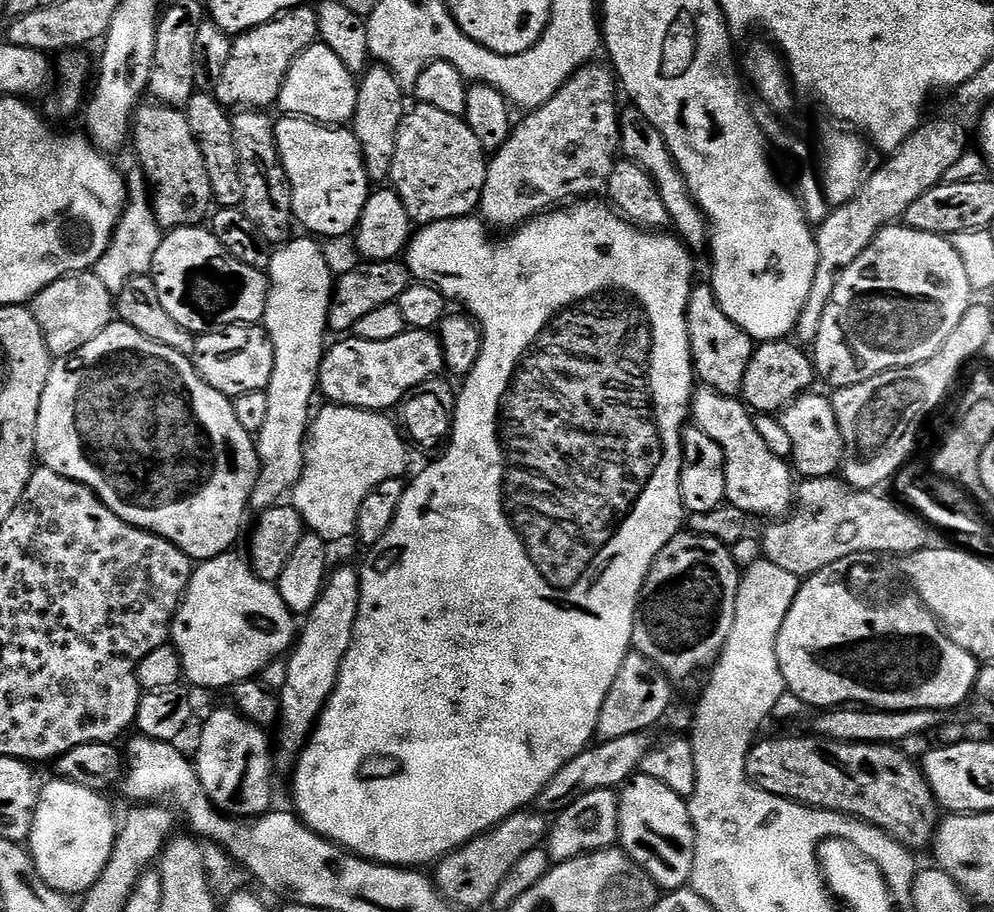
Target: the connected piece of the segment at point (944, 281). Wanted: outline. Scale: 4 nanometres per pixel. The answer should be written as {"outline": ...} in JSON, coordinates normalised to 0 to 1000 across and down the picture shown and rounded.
{"outline":[[[894,248],[886,251],[878,264],[859,284],[857,291],[841,304],[839,322],[835,322],[835,331],[827,344],[827,357],[823,357],[823,366],[819,374],[819,402],[822,413],[834,421],[834,427],[840,428],[859,423],[863,419],[871,419],[871,414],[879,414],[888,408],[894,408],[900,404],[910,404],[932,397],[948,384],[952,371],[960,366],[964,353],[972,344],[972,340],[980,332],[980,321],[976,314],[976,305],[972,305],[972,292],[968,292],[968,283],[964,283],[964,274],[960,274],[957,262],[945,259],[944,257],[932,257],[928,252],[920,252],[912,248]]]}

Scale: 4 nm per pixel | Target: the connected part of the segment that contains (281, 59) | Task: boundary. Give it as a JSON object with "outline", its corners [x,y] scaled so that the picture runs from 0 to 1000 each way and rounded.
{"outline":[[[307,7],[291,13],[284,13],[272,24],[256,33],[236,41],[231,55],[231,68],[227,68],[227,78],[223,80],[223,90],[215,99],[222,114],[234,116],[241,114],[245,121],[270,121],[281,111],[282,100],[288,81],[300,64],[313,48],[320,44],[320,20],[318,9]]]}

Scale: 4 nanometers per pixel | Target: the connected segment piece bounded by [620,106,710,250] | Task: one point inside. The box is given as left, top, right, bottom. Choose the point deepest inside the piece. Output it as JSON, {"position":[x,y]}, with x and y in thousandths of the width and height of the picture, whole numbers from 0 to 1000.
{"position":[644,155]}

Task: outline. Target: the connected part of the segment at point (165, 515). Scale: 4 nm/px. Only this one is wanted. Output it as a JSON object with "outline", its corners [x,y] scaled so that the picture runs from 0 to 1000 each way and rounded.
{"outline":[[[124,353],[109,355],[77,386],[53,394],[50,414],[46,414],[46,428],[42,428],[42,441],[38,450],[36,498],[43,512],[62,520],[75,531],[87,532],[119,568],[131,572],[137,579],[167,590],[176,601],[186,605],[194,616],[204,616],[222,610],[234,600],[233,595],[241,583],[241,569],[244,568],[245,560],[251,560],[254,535],[262,522],[262,500],[258,497],[255,475],[243,471],[243,466],[235,455],[232,438],[215,428],[215,423],[208,421],[190,391],[179,388],[179,384],[171,384],[171,379],[163,379],[147,371],[147,366],[139,366],[135,357]]]}

